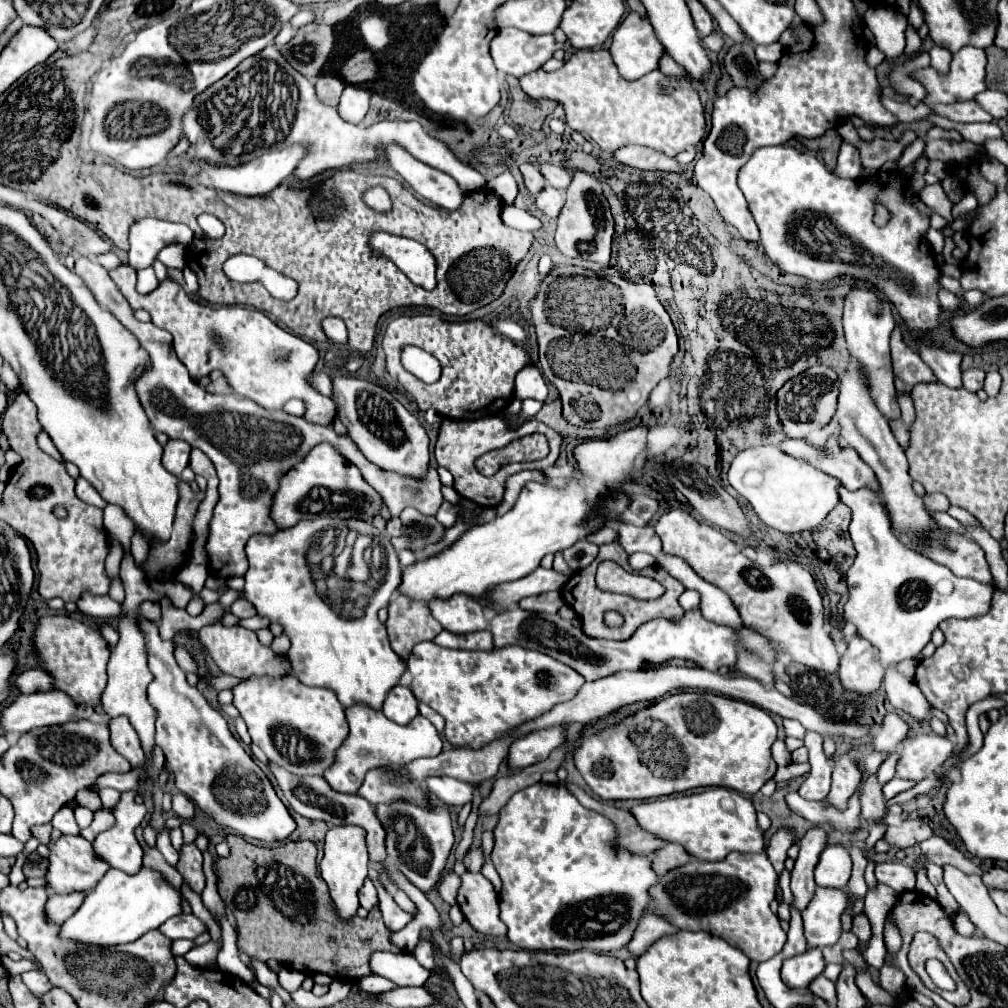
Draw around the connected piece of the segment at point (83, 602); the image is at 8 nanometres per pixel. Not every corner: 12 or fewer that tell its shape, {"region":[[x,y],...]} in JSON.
{"region":[[83,592],[77,608],[83,614],[111,620],[121,614],[109,594]]}

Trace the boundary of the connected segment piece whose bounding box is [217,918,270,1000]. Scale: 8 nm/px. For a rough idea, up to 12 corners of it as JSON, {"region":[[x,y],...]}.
{"region":[[227,918],[220,922],[223,945],[217,956],[222,972],[233,974],[269,1000],[269,989],[253,981],[240,960],[236,933]]}

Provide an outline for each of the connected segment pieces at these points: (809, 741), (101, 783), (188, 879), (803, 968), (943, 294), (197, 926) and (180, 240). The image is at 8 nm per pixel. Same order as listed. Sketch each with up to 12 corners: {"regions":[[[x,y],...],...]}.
{"regions":[[[807,732],[811,772],[799,788],[805,800],[825,800],[833,762],[823,736]],[[139,772],[101,774],[89,788],[117,788],[119,792],[137,790]],[[183,844],[175,870],[193,892],[203,892],[203,856]],[[819,948],[785,960],[781,978],[789,988],[807,988],[823,974]],[[939,282],[939,304],[945,310],[957,312],[961,306],[953,292]],[[177,914],[159,932],[171,940],[193,940],[205,924],[193,914]],[[133,224],[129,228],[129,266],[151,266],[169,244],[191,244],[185,224]]]}

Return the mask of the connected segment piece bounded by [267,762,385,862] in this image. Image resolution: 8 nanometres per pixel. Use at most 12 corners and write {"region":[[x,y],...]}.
{"region":[[267,766],[297,814],[365,828],[371,862],[385,860],[373,806],[323,776]]}

